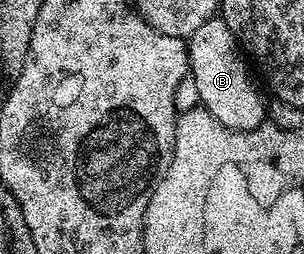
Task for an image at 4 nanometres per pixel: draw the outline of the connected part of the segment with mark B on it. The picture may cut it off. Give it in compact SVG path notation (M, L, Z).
M220 16L207 20L207 24L203 24L203 28L199 28L199 32L195 32L187 39L187 45L189 48L189 74L191 82L193 78L194 88L197 89L196 101L204 106L207 112L211 112L211 116L215 116L215 120L219 120L219 124L232 130L254 130L256 126L260 126L262 122L266 121L267 98L261 95L260 88L253 83L253 78L249 75L248 68L245 67L246 59L239 49L237 37L233 35L231 28L227 28L227 24Z

